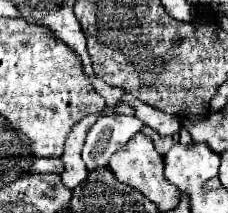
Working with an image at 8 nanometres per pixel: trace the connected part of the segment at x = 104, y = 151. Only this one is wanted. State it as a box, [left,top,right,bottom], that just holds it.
[82,114,144,172]

